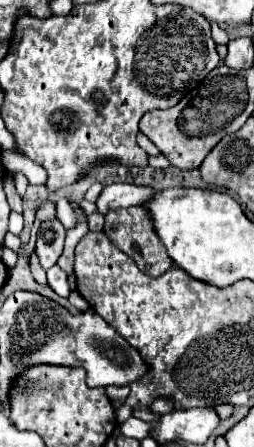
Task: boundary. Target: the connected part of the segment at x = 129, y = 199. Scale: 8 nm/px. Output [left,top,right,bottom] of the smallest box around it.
[96,184,154,216]

